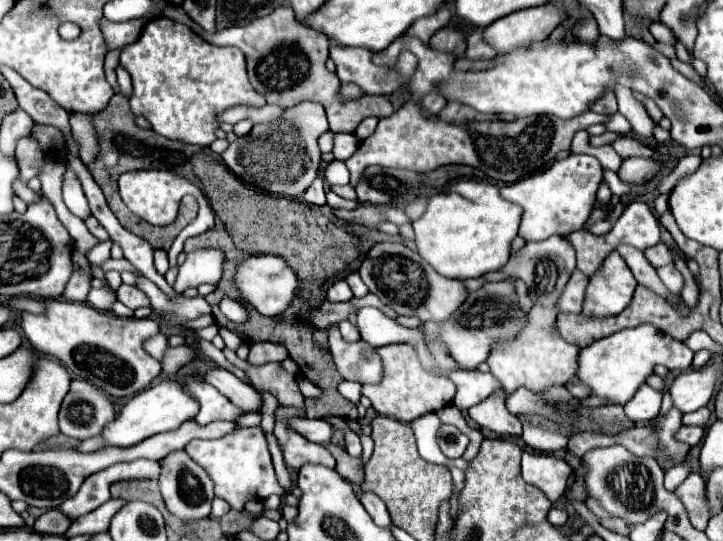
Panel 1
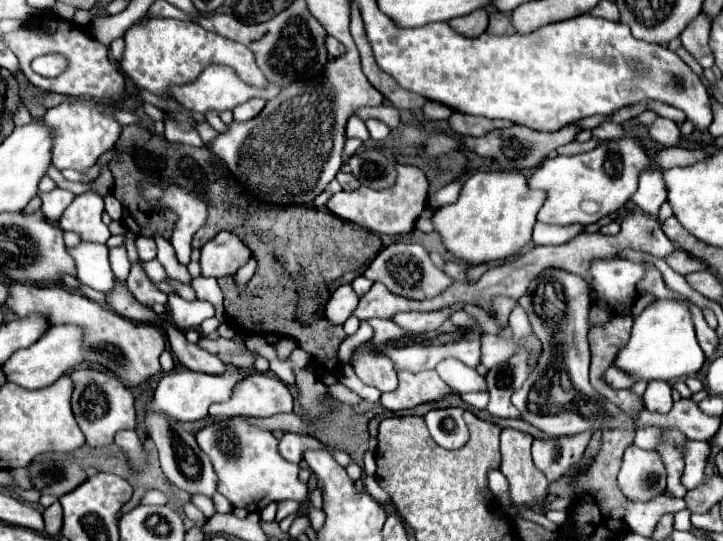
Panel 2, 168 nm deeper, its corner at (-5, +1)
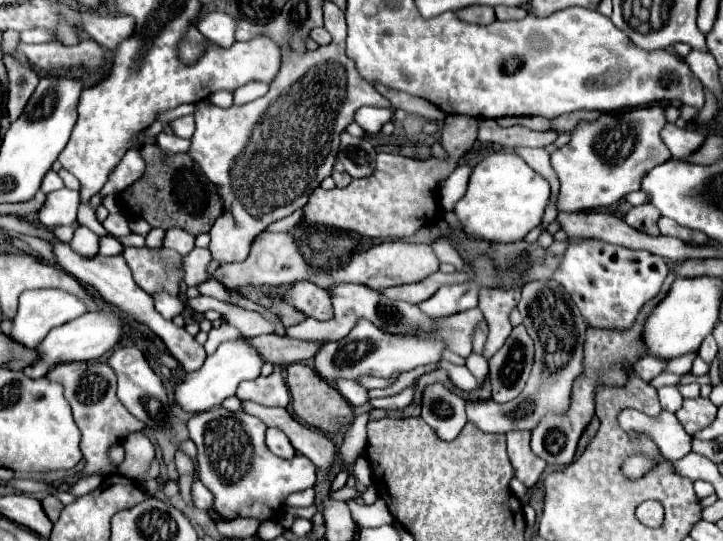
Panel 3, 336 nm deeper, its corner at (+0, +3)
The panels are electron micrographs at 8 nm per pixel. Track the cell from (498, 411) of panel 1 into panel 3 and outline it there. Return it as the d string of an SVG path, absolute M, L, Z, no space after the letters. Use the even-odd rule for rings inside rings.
M514 326L504 346L490 358L492 398L496 402L514 400L526 386L534 364L534 340L526 328Z

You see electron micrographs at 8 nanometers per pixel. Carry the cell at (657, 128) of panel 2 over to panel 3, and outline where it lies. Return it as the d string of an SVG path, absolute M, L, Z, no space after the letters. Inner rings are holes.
M668 124L662 130L662 140L666 142L666 146L674 154L674 158L682 160L682 158L686 158L686 154L692 154L694 150L698 150L698 146L702 146L706 136L696 130L690 130L690 128L678 128L676 124Z

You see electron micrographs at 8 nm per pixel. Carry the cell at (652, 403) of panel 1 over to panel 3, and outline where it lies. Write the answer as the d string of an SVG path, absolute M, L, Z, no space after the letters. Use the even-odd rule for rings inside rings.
M666 386L666 388L660 388L658 390L658 398L660 398L660 404L662 404L662 410L666 412L678 412L684 398L682 394L678 392L676 386Z

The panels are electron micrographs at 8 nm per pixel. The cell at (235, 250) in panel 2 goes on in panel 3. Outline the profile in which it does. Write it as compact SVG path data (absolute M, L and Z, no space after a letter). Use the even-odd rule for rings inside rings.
M324 2L326 12L326 30L332 36L332 42L326 48L316 48L316 52L282 52L282 66L270 90L264 98L252 100L248 104L230 108L218 108L210 100L196 104L196 130L192 136L190 156L206 178L216 184L218 194L224 202L224 214L214 222L210 230L210 252L218 262L242 262L248 258L250 244L256 234L266 230L272 222L290 216L294 210L302 208L308 202L308 196L320 182L332 174L336 162L336 152L340 144L342 130L354 122L354 112L362 106L390 108L390 102L376 92L362 76L356 72L354 62L346 56L346 20L344 12L332 4Z

